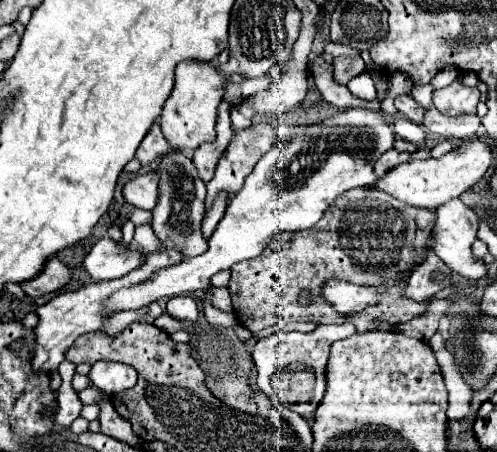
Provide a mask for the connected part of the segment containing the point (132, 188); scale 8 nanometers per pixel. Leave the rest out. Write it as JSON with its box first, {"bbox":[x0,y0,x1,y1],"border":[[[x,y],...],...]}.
{"bbox":[124,172,158,210],"border":[[[148,172],[134,176],[126,186],[124,186],[124,198],[128,204],[142,208],[142,210],[152,210],[158,202],[158,174]]]}

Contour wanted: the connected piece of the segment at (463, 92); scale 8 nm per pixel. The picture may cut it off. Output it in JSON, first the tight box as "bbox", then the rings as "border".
{"bbox":[432,80,480,114],"border":[[[460,80],[452,82],[446,88],[432,92],[432,102],[442,114],[476,114],[476,104],[480,100],[480,92],[476,88],[470,88],[462,84]]]}

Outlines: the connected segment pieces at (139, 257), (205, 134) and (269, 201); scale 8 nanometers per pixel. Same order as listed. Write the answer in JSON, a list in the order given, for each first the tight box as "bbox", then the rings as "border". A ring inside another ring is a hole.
[{"bbox":[84,238,144,280],"border":[[[112,238],[98,240],[84,258],[86,272],[96,280],[114,280],[144,264],[144,252],[134,244],[116,242]]]},{"bbox":[160,62,224,150],"border":[[[180,62],[176,66],[176,80],[174,90],[168,96],[162,116],[160,116],[160,130],[164,132],[166,142],[172,150],[196,150],[204,142],[212,142],[216,138],[216,116],[218,116],[218,104],[224,96],[224,82],[214,62],[198,64],[198,62]]]},{"bbox":[100,108,396,318],"border":[[[348,108],[346,112],[342,112],[340,116],[336,114],[334,118],[308,126],[306,130],[302,130],[298,136],[294,136],[290,142],[278,142],[274,144],[254,166],[252,174],[246,178],[242,190],[230,200],[224,218],[218,222],[214,234],[210,236],[210,248],[206,254],[200,254],[196,258],[186,258],[180,260],[178,264],[166,266],[156,270],[146,282],[140,282],[136,286],[130,288],[122,288],[118,292],[114,292],[106,302],[104,308],[100,310],[100,316],[112,318],[118,312],[124,310],[140,310],[146,308],[148,304],[160,300],[160,298],[172,298],[172,296],[182,296],[194,290],[208,290],[210,288],[210,278],[226,268],[232,268],[232,264],[248,260],[252,256],[260,256],[260,252],[264,250],[264,244],[268,244],[268,240],[280,232],[296,232],[296,230],[306,230],[312,228],[324,214],[324,210],[346,190],[352,188],[364,188],[364,186],[372,186],[378,178],[374,174],[374,162],[378,160],[380,154],[388,152],[394,148],[394,138],[396,134],[392,132],[392,126],[386,122],[366,122],[366,108]]]}]

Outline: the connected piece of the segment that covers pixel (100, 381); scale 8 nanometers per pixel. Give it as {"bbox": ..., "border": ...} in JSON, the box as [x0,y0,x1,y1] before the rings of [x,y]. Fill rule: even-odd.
{"bbox":[88,362,136,396],"border":[[[96,362],[88,378],[100,392],[112,396],[136,384],[136,370],[120,362]]]}

